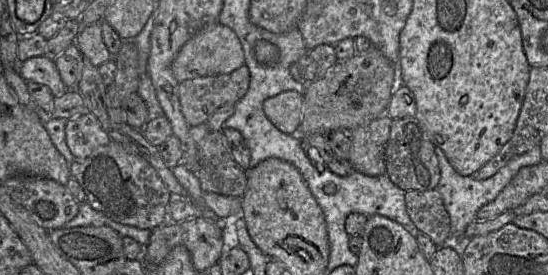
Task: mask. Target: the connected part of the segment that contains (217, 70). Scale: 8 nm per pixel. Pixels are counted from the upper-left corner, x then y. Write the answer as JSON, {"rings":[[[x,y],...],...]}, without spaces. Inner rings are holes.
{"rings":[[[218,22],[204,27],[184,44],[173,61],[172,72],[180,83],[198,77],[228,74],[244,63],[244,54],[238,37],[229,27]]]}

